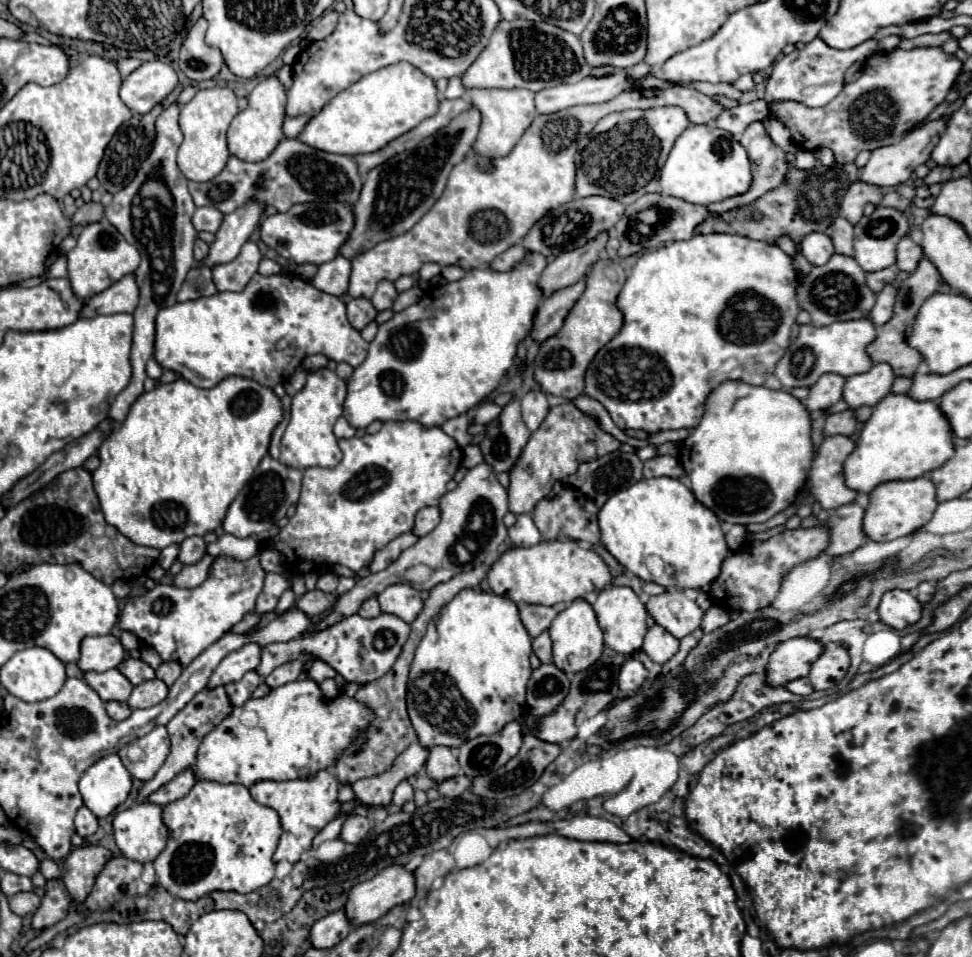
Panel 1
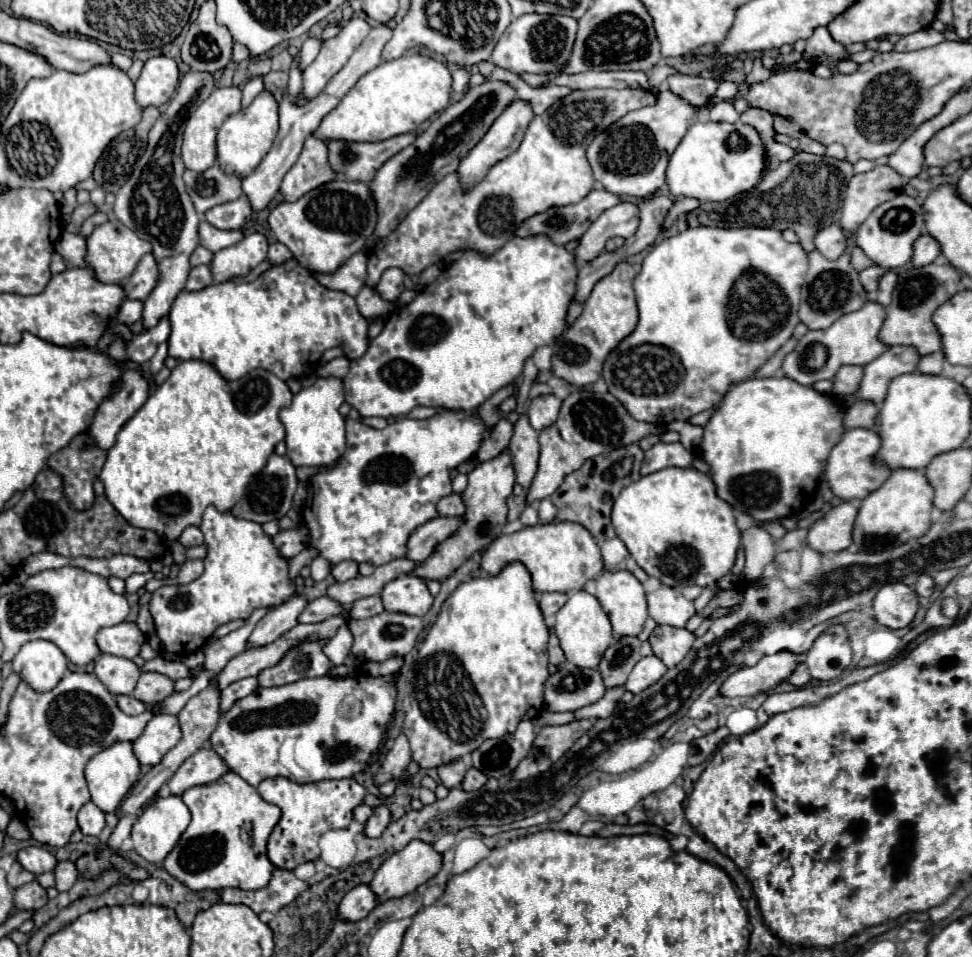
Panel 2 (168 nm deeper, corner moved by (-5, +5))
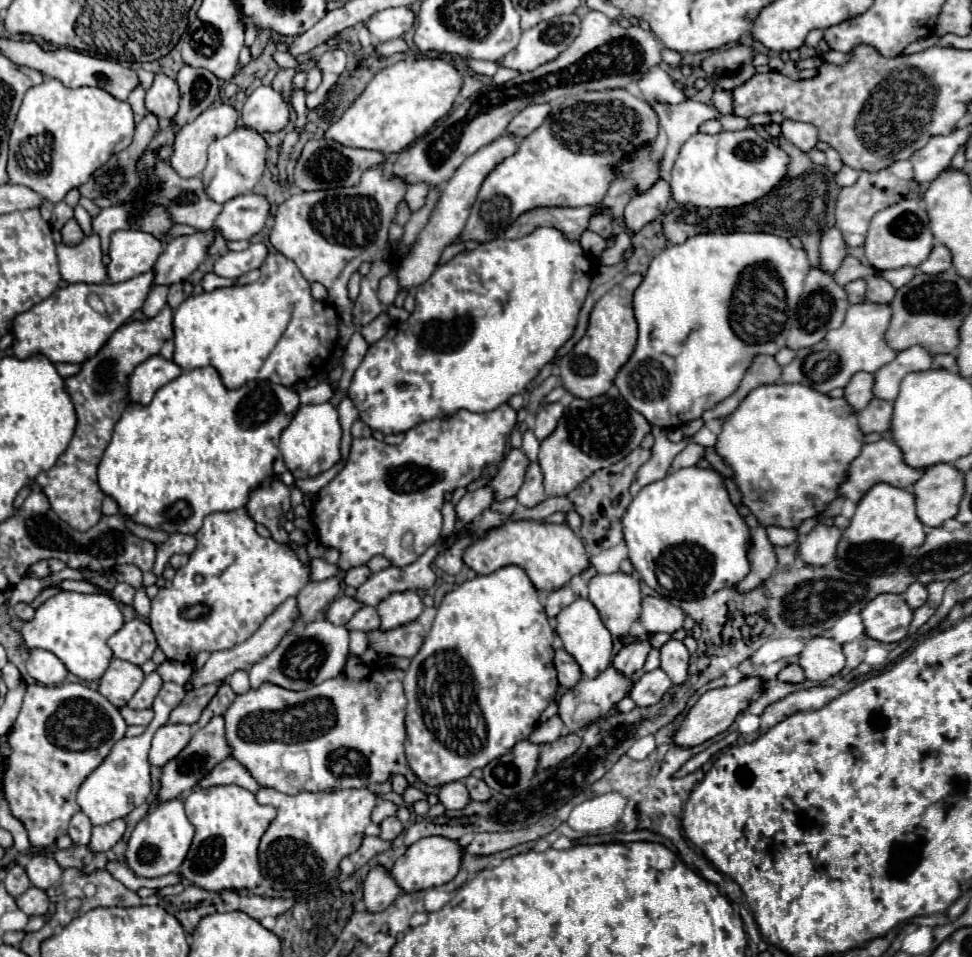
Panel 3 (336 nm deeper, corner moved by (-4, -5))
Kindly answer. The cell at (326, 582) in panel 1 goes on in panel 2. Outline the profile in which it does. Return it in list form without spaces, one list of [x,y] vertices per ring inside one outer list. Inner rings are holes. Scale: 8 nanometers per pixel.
[[[345,560],[345,562],[337,564],[337,566],[333,566],[331,574],[335,576],[335,580],[337,580],[337,582],[351,580],[351,578],[355,578],[355,576],[357,576],[357,562],[353,562],[353,560]]]

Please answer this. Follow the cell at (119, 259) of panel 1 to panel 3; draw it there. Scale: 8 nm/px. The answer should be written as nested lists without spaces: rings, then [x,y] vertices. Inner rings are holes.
[[[118,230],[110,236],[110,262],[106,274],[110,282],[124,282],[128,278],[150,272],[156,258],[162,254],[162,242],[138,230]]]

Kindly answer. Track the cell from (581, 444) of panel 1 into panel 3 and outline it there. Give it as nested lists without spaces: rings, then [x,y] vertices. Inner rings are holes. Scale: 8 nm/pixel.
[[[598,396],[592,400],[574,398],[564,410],[556,430],[540,442],[538,462],[544,474],[544,492],[548,498],[564,496],[574,490],[584,478],[598,468],[620,462],[628,452],[640,446],[642,438],[652,432],[652,426],[642,414],[636,414],[620,396]]]

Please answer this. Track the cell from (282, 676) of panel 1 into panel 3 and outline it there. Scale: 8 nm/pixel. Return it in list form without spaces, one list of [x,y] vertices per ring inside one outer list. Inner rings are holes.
[[[350,632],[350,654],[354,656],[362,656],[368,648],[366,642],[366,634],[364,632]]]

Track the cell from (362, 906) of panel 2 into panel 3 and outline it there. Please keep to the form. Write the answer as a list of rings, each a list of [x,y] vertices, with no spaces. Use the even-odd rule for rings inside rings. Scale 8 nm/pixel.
[[[372,868],[364,880],[366,912],[376,914],[386,910],[400,892],[402,890],[396,886],[396,882],[392,882],[390,874],[384,872],[384,868]]]

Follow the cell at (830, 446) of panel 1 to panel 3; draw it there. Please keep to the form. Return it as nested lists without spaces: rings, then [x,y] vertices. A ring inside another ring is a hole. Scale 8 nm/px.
[[[878,440],[878,442],[862,446],[860,454],[848,466],[846,478],[842,480],[842,484],[838,488],[838,496],[848,498],[854,504],[858,504],[860,498],[878,482],[886,482],[886,484],[892,484],[892,486],[898,486],[898,488],[908,488],[910,484],[914,484],[920,478],[920,474],[922,474],[920,470],[914,470],[914,468],[904,464],[900,448],[892,440]]]

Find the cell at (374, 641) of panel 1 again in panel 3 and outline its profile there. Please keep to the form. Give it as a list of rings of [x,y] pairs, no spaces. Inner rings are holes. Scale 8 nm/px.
[[[412,622],[394,630],[372,630],[368,632],[368,640],[370,646],[380,654],[414,658],[422,646],[422,632],[422,624]]]

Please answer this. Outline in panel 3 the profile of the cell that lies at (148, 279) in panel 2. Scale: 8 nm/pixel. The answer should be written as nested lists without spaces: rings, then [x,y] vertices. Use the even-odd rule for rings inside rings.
[[[198,232],[194,236],[180,236],[168,242],[154,264],[152,286],[170,286],[186,280],[204,262],[212,238],[212,232]]]

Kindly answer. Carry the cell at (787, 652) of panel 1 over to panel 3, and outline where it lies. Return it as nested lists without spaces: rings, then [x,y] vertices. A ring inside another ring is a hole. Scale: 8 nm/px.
[[[752,676],[752,678],[744,678],[742,682],[734,684],[734,686],[722,686],[722,688],[716,688],[716,690],[710,690],[706,692],[704,696],[700,696],[700,700],[690,708],[688,716],[684,718],[684,722],[680,724],[676,736],[674,736],[674,742],[680,744],[680,746],[696,746],[696,744],[702,744],[704,740],[710,740],[718,734],[722,734],[734,720],[740,712],[748,710],[750,702],[754,700],[752,696],[762,692],[764,690],[764,680],[758,678],[758,676]]]

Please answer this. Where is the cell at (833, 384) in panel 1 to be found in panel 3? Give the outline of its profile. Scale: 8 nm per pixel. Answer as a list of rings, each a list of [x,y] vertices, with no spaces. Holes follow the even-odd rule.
[[[858,372],[850,378],[850,382],[844,388],[844,398],[854,410],[862,410],[874,398],[872,384],[874,384],[874,374],[868,372]]]

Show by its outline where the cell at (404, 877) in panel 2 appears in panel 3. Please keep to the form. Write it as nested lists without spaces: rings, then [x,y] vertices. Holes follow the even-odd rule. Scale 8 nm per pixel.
[[[430,836],[414,842],[406,850],[406,854],[394,862],[390,876],[394,878],[398,888],[402,888],[404,892],[418,892],[418,890],[426,890],[426,888],[442,886],[450,882],[460,868],[460,860],[462,860],[462,848],[458,846],[458,842],[442,836]]]

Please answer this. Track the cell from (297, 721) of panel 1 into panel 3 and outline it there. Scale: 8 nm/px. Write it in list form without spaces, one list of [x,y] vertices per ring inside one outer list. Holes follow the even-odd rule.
[[[350,656],[348,664],[340,672],[340,676],[326,680],[318,686],[312,686],[302,692],[292,692],[292,690],[280,690],[278,686],[260,686],[260,690],[250,690],[246,694],[236,696],[236,702],[226,710],[224,722],[226,722],[226,740],[232,746],[232,758],[236,758],[250,774],[252,778],[262,786],[262,788],[274,788],[284,794],[298,794],[298,792],[328,792],[328,790],[338,790],[338,788],[366,788],[370,784],[380,784],[390,778],[390,774],[404,774],[410,784],[416,782],[416,776],[412,774],[406,756],[404,756],[404,712],[406,712],[406,696],[404,696],[404,672],[402,670],[382,670],[378,666],[366,666],[360,662],[358,656]]]

